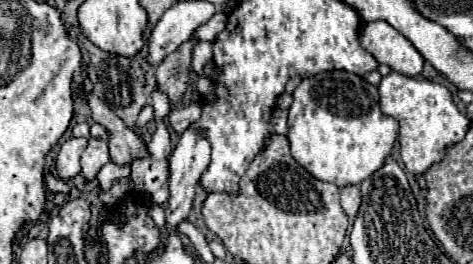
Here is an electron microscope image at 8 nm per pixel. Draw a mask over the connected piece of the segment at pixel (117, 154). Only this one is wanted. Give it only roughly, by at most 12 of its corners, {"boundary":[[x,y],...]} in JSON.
{"boundary":[[85,90],[93,122],[109,132],[109,156],[123,166],[145,156],[145,142]]}

